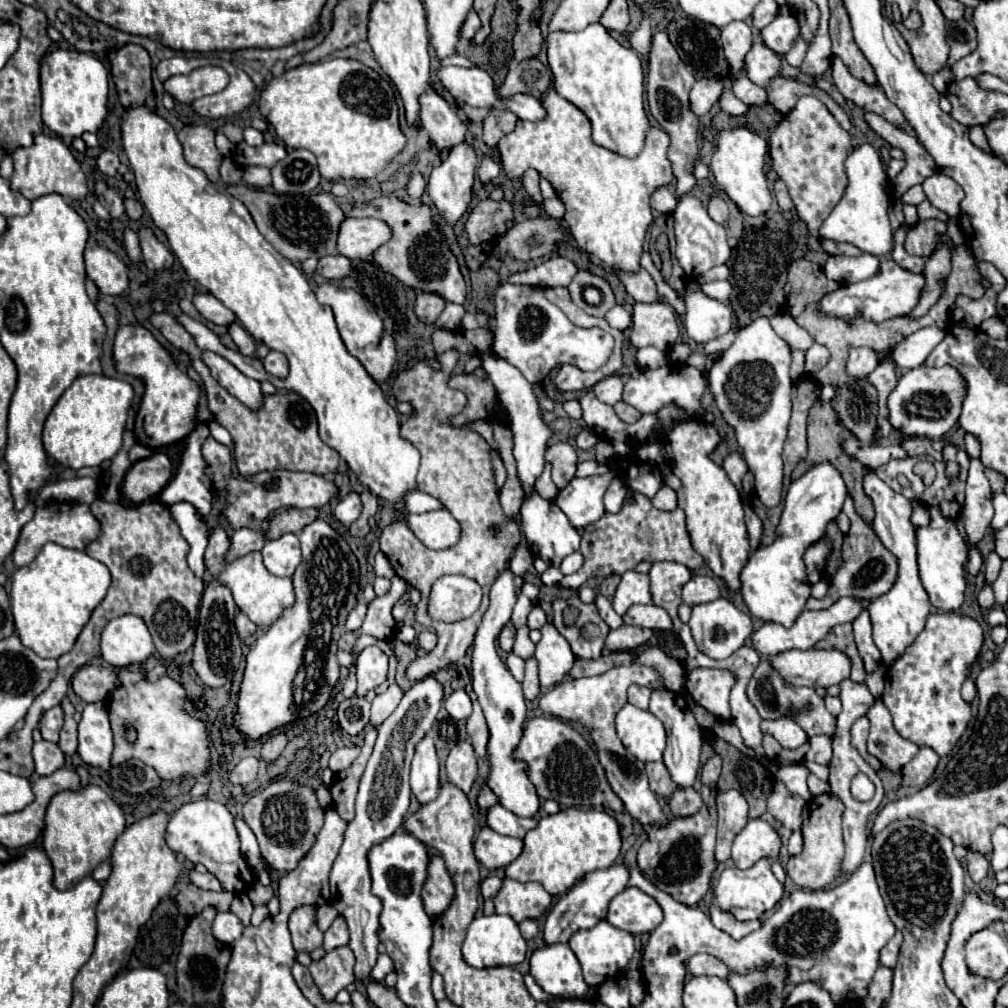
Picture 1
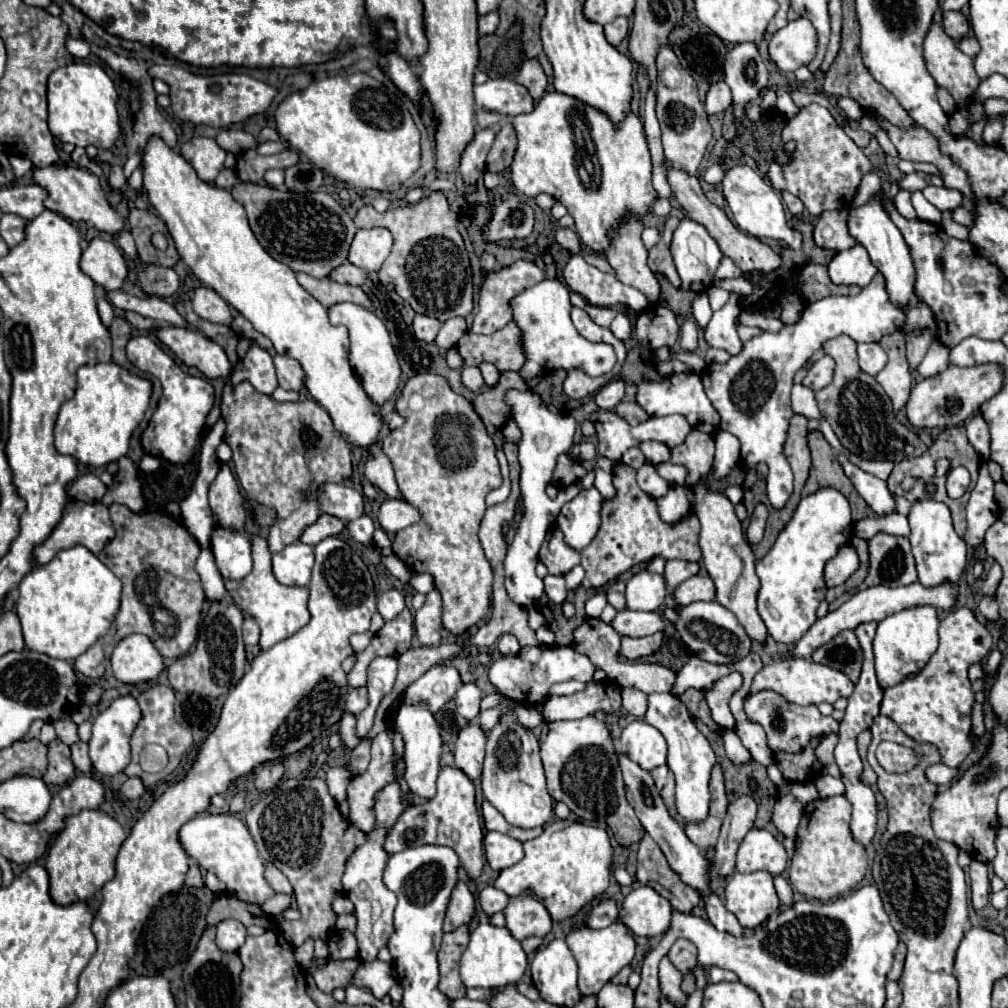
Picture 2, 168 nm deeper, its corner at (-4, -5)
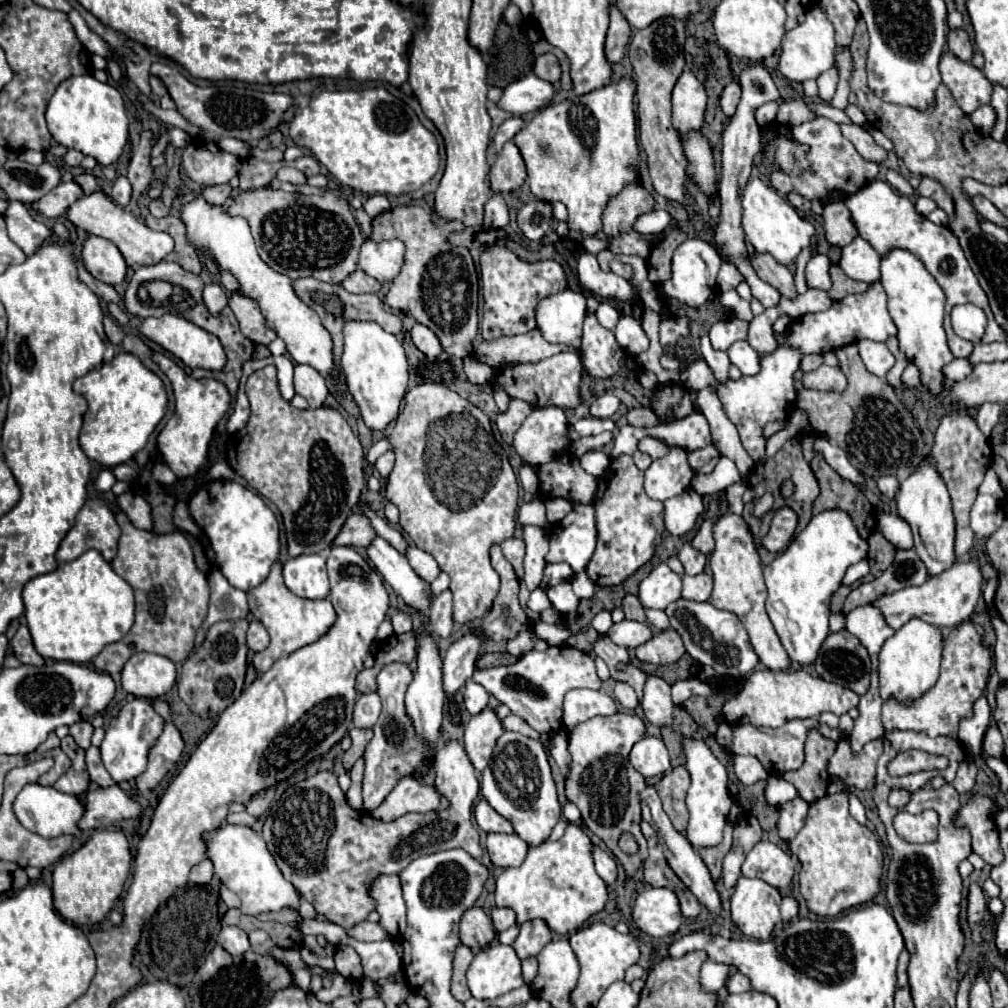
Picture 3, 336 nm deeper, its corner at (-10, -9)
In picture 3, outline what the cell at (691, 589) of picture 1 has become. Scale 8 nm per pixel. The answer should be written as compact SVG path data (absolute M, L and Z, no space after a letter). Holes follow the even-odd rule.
M709 573L699 575L683 575L683 599L689 601L709 601L713 591L713 577Z

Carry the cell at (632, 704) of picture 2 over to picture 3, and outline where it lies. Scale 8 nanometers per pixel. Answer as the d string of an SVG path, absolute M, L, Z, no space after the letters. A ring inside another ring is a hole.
M617 683L615 689L613 689L613 693L615 693L615 697L619 699L619 703L621 703L623 707L627 707L627 709L635 709L635 707L639 705L639 699L637 699L635 691L633 691L627 683Z

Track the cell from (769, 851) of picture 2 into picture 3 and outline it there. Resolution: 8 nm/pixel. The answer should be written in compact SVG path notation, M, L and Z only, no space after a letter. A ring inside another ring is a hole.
M759 841L747 853L747 859L743 863L743 875L759 877L777 889L785 889L795 875L795 863L775 843Z

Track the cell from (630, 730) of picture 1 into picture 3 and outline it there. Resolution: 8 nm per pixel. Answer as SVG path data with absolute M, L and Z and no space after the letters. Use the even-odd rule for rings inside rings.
M643 737L637 741L629 753L629 761L643 777L655 777L669 769L667 747L659 737Z

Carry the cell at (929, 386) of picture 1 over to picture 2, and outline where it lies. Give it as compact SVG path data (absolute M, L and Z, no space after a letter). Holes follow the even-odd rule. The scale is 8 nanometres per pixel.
M983 363L975 367L955 367L951 365L943 373L931 379L923 379L911 389L911 397L907 403L907 417L909 421L921 429L921 427L955 427L961 425L967 417L975 415L977 409L989 401L993 395L997 395L1003 387L1003 373L997 363Z

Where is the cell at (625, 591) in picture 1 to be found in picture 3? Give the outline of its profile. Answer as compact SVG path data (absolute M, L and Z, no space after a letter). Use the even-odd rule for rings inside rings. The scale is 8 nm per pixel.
M665 563L657 565L639 583L639 601L645 609L665 609L681 597L681 577Z

